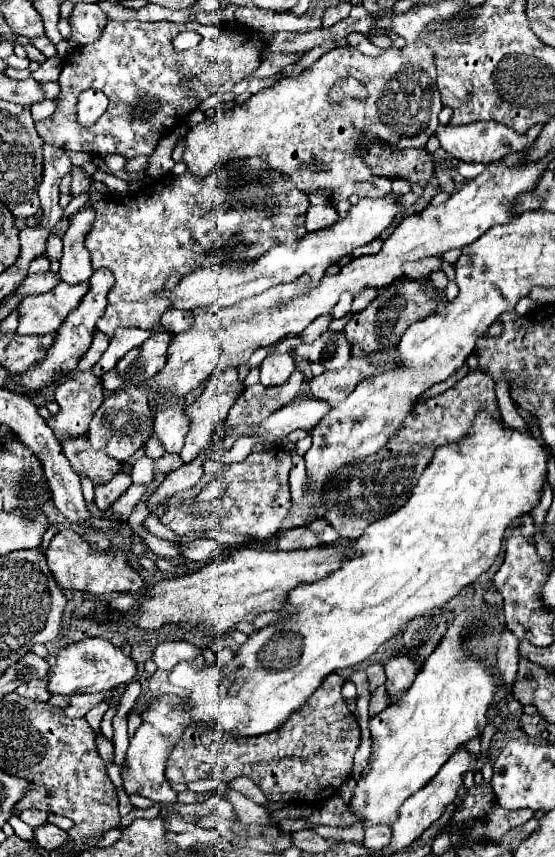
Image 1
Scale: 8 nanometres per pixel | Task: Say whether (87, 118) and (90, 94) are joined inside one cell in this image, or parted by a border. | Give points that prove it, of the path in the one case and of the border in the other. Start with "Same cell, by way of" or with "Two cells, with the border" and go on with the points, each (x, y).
Same cell, by way of (83, 113)

